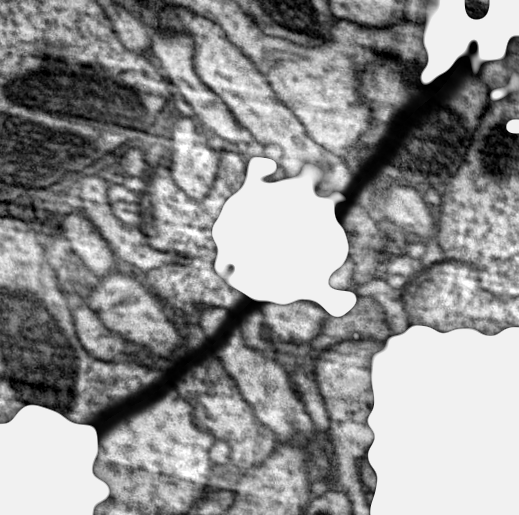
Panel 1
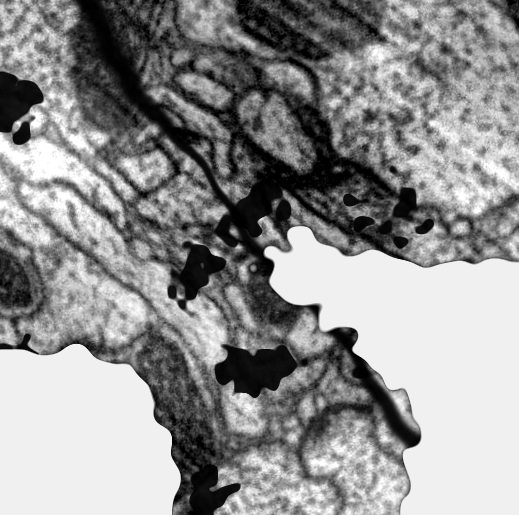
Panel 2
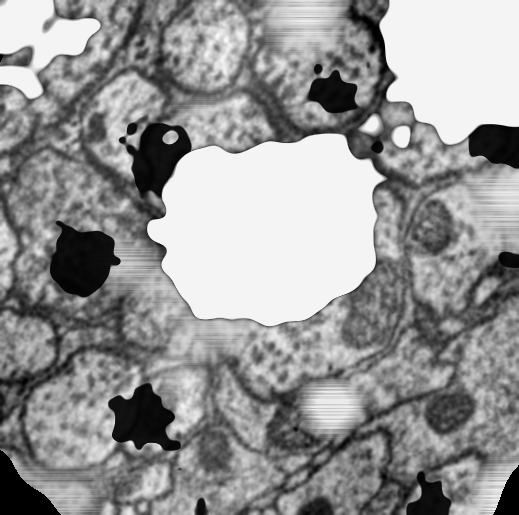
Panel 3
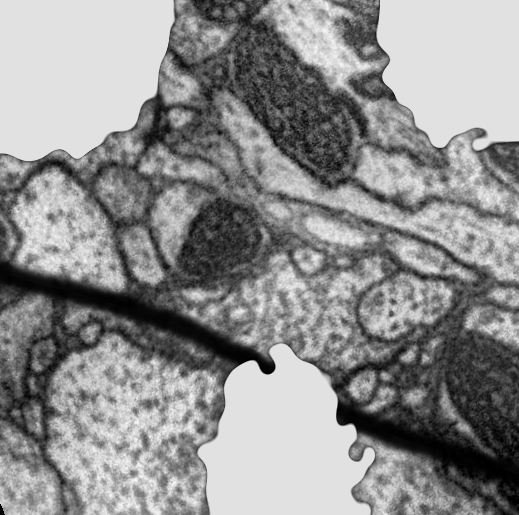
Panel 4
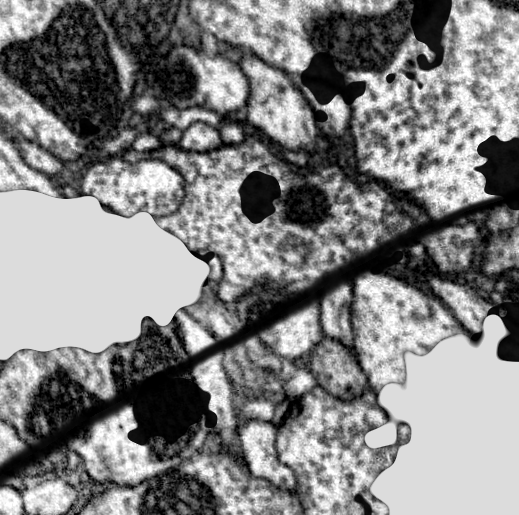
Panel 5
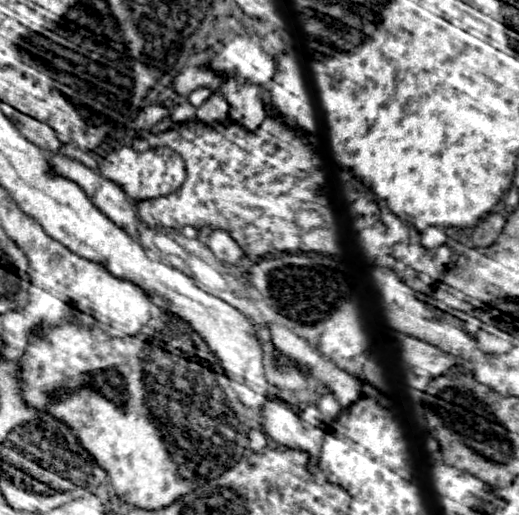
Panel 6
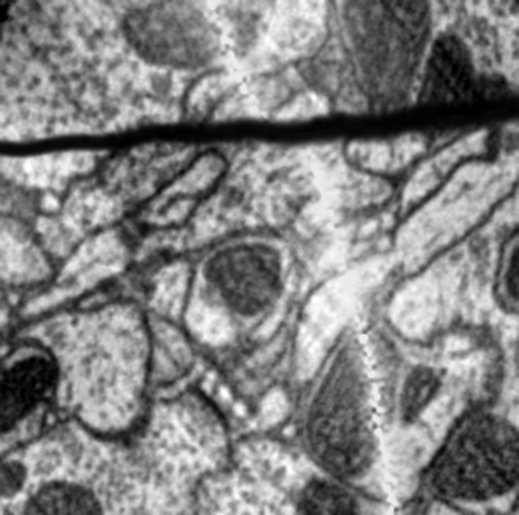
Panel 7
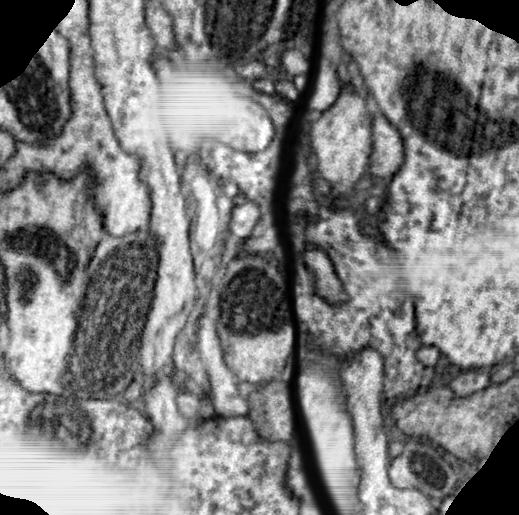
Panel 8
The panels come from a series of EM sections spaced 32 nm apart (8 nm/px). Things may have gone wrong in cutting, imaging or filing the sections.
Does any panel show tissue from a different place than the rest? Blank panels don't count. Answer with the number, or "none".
3

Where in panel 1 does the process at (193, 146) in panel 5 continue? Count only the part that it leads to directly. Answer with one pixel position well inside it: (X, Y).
(127, 213)

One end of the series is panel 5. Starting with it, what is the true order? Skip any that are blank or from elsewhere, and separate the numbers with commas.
5, 4, 8, 6, 7, 1, 2

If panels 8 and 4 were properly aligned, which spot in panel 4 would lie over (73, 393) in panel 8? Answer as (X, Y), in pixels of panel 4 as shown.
(250, 22)

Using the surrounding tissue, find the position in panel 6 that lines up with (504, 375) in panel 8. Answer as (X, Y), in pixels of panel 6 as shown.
(513, 205)

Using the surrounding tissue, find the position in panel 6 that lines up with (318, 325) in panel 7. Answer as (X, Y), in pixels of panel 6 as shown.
(231, 337)

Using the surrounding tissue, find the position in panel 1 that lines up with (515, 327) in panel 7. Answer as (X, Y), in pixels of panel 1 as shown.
(344, 24)

